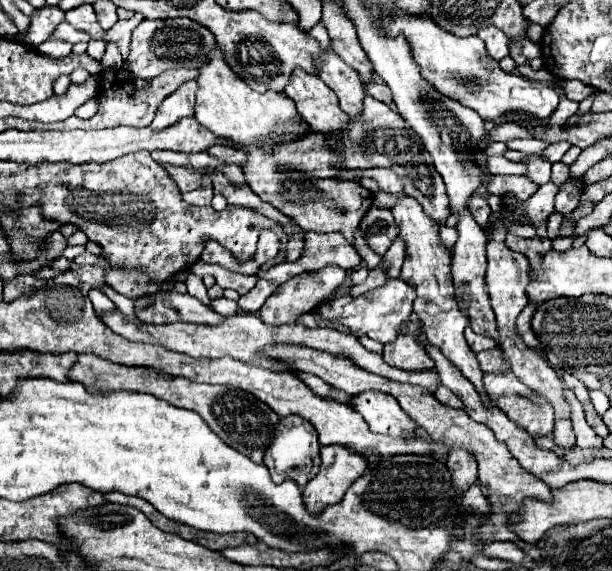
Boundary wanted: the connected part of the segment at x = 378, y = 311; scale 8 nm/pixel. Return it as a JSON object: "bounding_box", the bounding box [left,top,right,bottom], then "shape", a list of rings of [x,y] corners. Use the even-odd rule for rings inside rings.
{"bounding_box":[316,278,416,344],"shape":[[[390,278],[384,286],[368,292],[368,296],[360,296],[360,298],[354,298],[350,302],[348,302],[348,298],[326,300],[326,304],[320,304],[316,308],[316,314],[322,320],[332,320],[332,318],[338,320],[356,338],[368,336],[372,340],[388,344],[398,336],[398,326],[410,318],[414,298],[416,298],[416,292],[414,292],[414,288],[410,284],[406,284],[400,278]]]}

